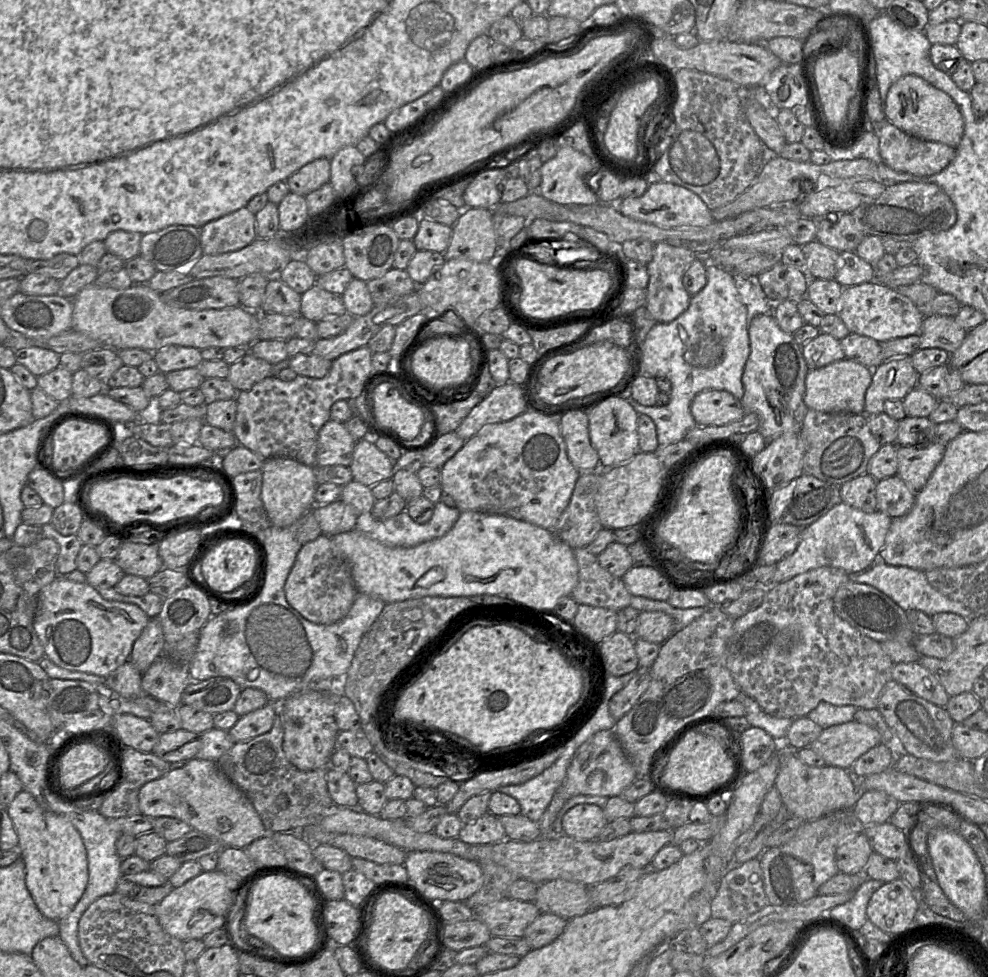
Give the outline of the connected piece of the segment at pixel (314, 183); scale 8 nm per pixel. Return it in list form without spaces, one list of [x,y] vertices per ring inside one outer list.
[[[316,159],[287,179],[290,192],[306,196],[319,189],[326,183],[330,183],[331,165],[330,159]]]

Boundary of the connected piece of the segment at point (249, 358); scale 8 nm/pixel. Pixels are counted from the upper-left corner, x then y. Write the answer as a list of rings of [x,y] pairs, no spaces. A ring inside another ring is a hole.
[[[248,352],[230,365],[228,380],[238,391],[250,390],[256,383],[271,376],[272,364]]]

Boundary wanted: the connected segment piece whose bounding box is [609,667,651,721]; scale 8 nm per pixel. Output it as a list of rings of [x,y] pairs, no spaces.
[[[639,667],[634,677],[609,701],[609,713],[615,721],[621,719],[648,689],[651,682],[650,669]]]

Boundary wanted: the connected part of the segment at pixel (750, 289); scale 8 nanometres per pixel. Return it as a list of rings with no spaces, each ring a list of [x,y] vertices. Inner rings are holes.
[[[734,277],[742,302],[749,312],[749,322],[752,317],[772,315],[776,311],[776,303],[770,300],[755,279],[756,277]]]

